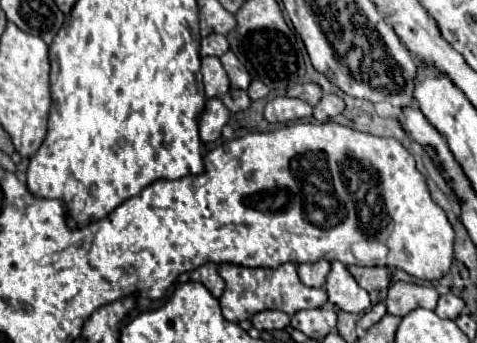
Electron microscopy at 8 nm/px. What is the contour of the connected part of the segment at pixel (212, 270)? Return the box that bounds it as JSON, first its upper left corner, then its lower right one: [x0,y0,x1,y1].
[189,263,225,299]

